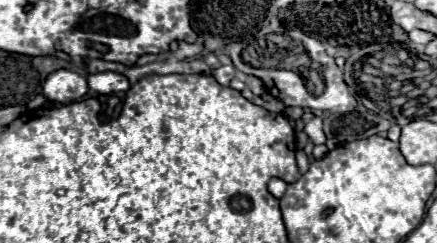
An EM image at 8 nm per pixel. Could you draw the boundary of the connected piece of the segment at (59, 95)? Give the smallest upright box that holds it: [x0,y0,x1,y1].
[44,69,88,105]

